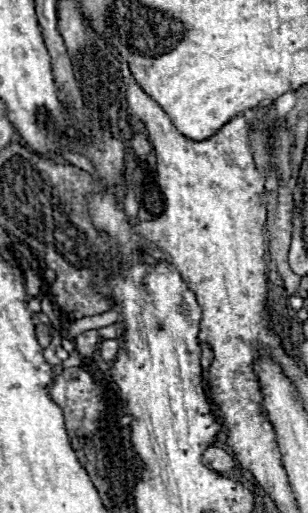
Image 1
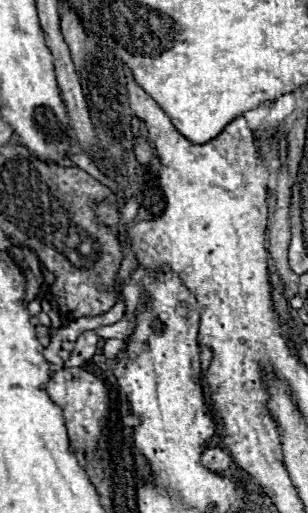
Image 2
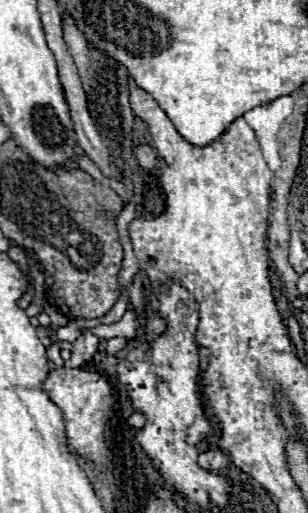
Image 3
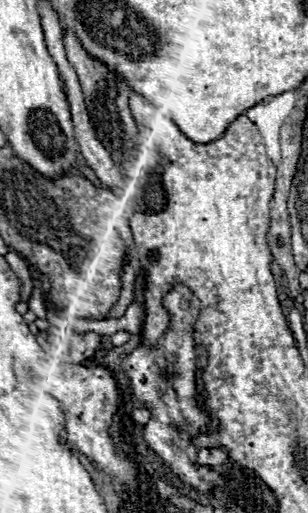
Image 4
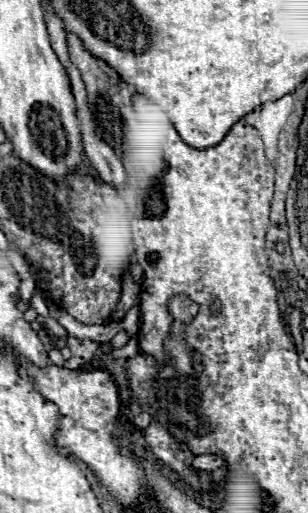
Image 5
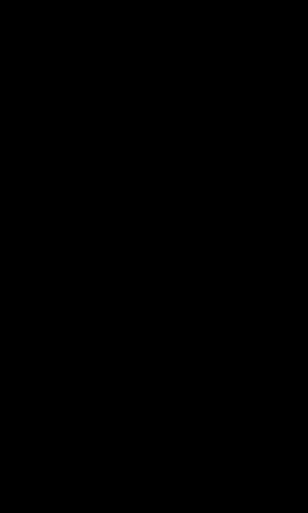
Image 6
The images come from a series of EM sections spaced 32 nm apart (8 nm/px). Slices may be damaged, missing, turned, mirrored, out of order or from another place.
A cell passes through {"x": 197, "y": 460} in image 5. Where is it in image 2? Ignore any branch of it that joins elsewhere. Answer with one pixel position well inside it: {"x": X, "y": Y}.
{"x": 215, "y": 459}

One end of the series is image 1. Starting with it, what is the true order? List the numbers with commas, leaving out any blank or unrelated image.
1, 2, 3, 4, 5

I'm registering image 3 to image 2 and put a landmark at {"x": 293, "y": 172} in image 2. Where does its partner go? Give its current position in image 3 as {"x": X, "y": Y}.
{"x": 293, "y": 172}

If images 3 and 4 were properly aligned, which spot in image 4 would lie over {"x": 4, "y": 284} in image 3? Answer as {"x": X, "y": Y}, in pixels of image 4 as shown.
{"x": 2, "y": 288}

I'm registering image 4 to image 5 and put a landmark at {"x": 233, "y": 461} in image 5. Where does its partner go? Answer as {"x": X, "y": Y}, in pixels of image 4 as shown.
{"x": 235, "y": 457}

